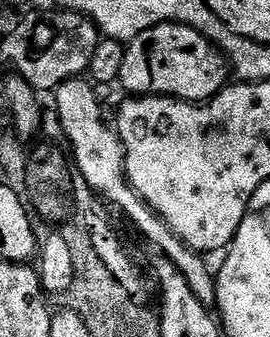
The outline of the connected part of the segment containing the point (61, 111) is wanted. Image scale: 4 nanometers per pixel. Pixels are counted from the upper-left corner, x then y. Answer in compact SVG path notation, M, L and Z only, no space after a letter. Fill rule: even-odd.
M85 77L69 78L61 82L53 91L54 106L58 109L58 122L66 133L65 141L74 155L74 162L80 168L87 184L93 188L99 199L107 198L118 210L126 213L126 218L156 246L170 262L180 268L196 298L210 308L218 301L218 288L215 275L206 267L207 259L191 246L185 246L172 232L172 228L154 209L148 205L130 186L126 179L126 155L122 148L121 137L102 119L103 103L98 102L93 85ZM111 130L111 131L110 131ZM70 141L70 142L69 142Z

